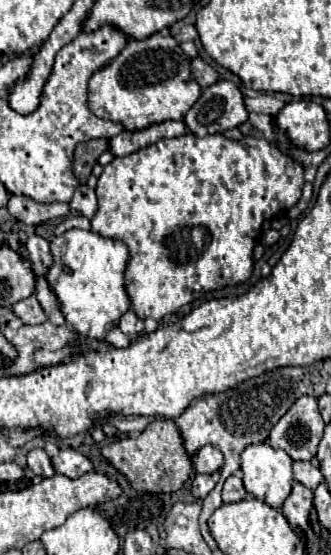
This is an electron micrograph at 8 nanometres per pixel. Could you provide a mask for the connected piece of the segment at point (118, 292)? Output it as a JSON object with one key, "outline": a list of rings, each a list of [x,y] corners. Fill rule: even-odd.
{"outline":[[[70,229],[50,241],[54,265],[48,271],[50,289],[58,295],[66,323],[82,337],[104,339],[120,317],[130,309],[130,297],[124,285],[130,251],[120,239],[106,239],[94,231]]]}

